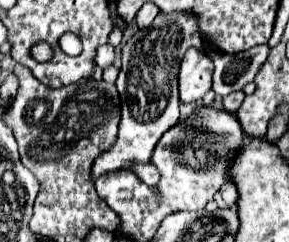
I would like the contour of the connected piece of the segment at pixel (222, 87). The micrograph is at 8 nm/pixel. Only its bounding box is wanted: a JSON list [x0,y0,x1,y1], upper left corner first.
[212,43,270,97]

